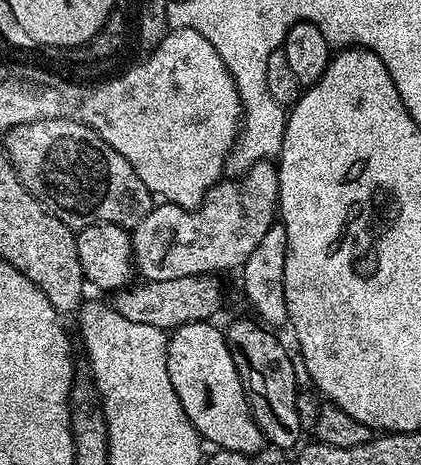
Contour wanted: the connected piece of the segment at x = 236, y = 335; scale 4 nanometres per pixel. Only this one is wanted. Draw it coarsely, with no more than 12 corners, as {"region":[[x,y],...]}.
{"region":[[252,317],[226,327],[256,428],[271,446],[302,439],[296,367]]}

